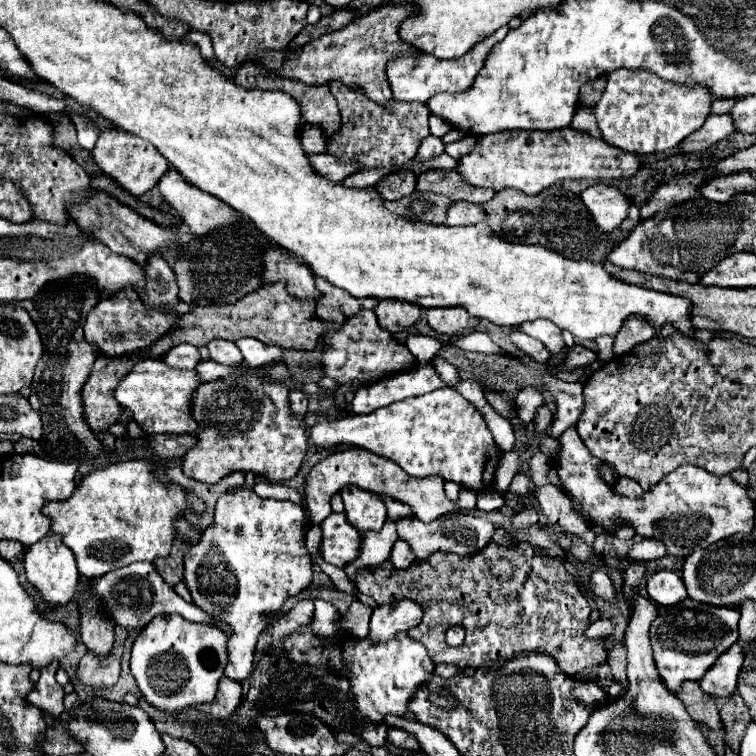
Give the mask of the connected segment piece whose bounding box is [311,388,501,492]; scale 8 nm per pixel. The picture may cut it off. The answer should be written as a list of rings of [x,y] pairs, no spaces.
[[[455,388],[433,390],[429,394],[393,402],[391,406],[383,406],[383,408],[377,408],[375,412],[361,414],[361,416],[347,416],[347,418],[339,418],[333,422],[317,422],[315,426],[311,426],[311,440],[323,448],[331,448],[333,444],[359,446],[359,448],[371,450],[383,458],[393,460],[411,476],[427,478],[427,476],[437,474],[445,480],[453,480],[459,486],[465,486],[465,488],[471,488],[477,492],[491,488],[493,472],[495,472],[495,466],[501,456],[501,452],[497,452],[495,440],[493,440],[483,416]]]

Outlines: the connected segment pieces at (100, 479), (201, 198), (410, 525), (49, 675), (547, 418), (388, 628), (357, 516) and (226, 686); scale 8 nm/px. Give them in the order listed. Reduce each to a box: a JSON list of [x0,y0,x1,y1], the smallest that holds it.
[[43,460,205,578],[157,168,239,236],[397,512,495,560],[27,662,65,716],[535,406,551,432],[369,600,423,642],[341,486,387,532],[209,676,241,718]]

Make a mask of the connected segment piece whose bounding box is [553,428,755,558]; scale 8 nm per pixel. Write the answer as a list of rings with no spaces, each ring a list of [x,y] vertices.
[[[575,428],[559,436],[559,452],[553,462],[563,490],[579,516],[605,528],[609,534],[613,534],[619,524],[627,524],[635,528],[641,538],[661,540],[669,556],[687,558],[699,548],[707,548],[737,532],[749,534],[755,528],[755,502],[731,476],[715,476],[697,466],[679,466],[663,476],[655,488],[643,492],[643,498],[621,496],[605,482],[601,476],[603,462],[591,456]]]

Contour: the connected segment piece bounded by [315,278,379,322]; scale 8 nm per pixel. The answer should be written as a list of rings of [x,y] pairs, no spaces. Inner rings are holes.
[[[317,278],[315,284],[323,294],[317,300],[317,318],[327,322],[345,322],[359,310],[373,310],[379,304],[379,300],[355,300],[355,296],[351,296],[349,292],[343,292],[341,288],[335,288],[333,284],[327,284],[321,278]]]

